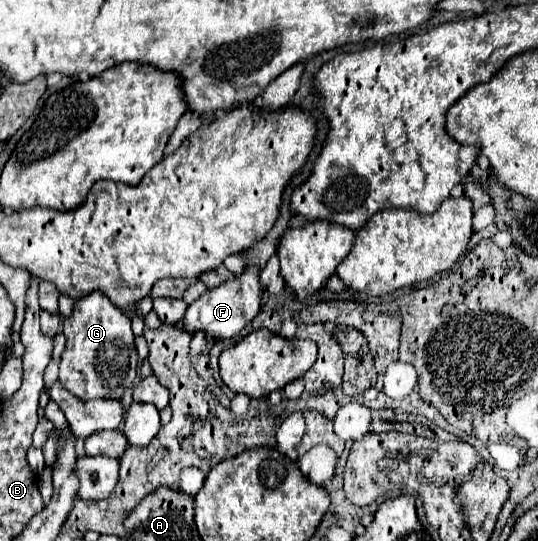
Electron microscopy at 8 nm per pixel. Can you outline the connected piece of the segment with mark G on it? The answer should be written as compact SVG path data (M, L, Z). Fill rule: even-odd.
M93 291L81 301L75 301L71 317L63 321L63 335L67 337L67 345L59 363L59 383L77 399L121 399L133 387L139 357L131 319L101 291Z

